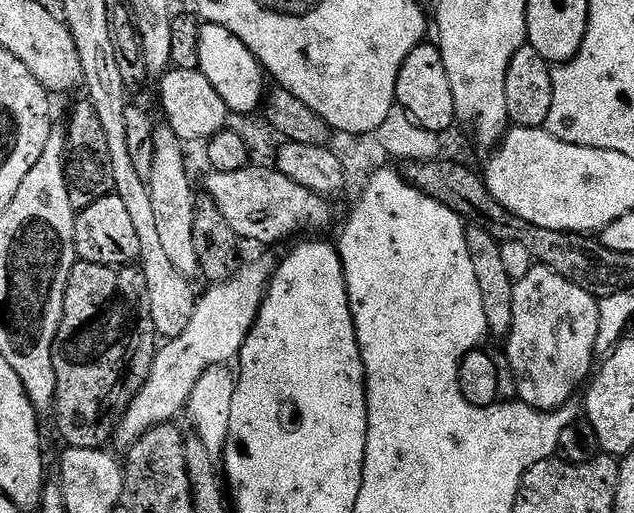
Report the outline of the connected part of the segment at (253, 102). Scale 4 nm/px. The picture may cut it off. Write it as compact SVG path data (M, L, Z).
M202 24L198 67L204 77L208 78L212 86L216 88L216 92L220 94L231 113L254 112L257 108L259 111L264 100L264 93L268 88L267 77L262 71L262 65L252 54L252 50L248 50L248 46L240 42L240 38L224 30L224 26Z

